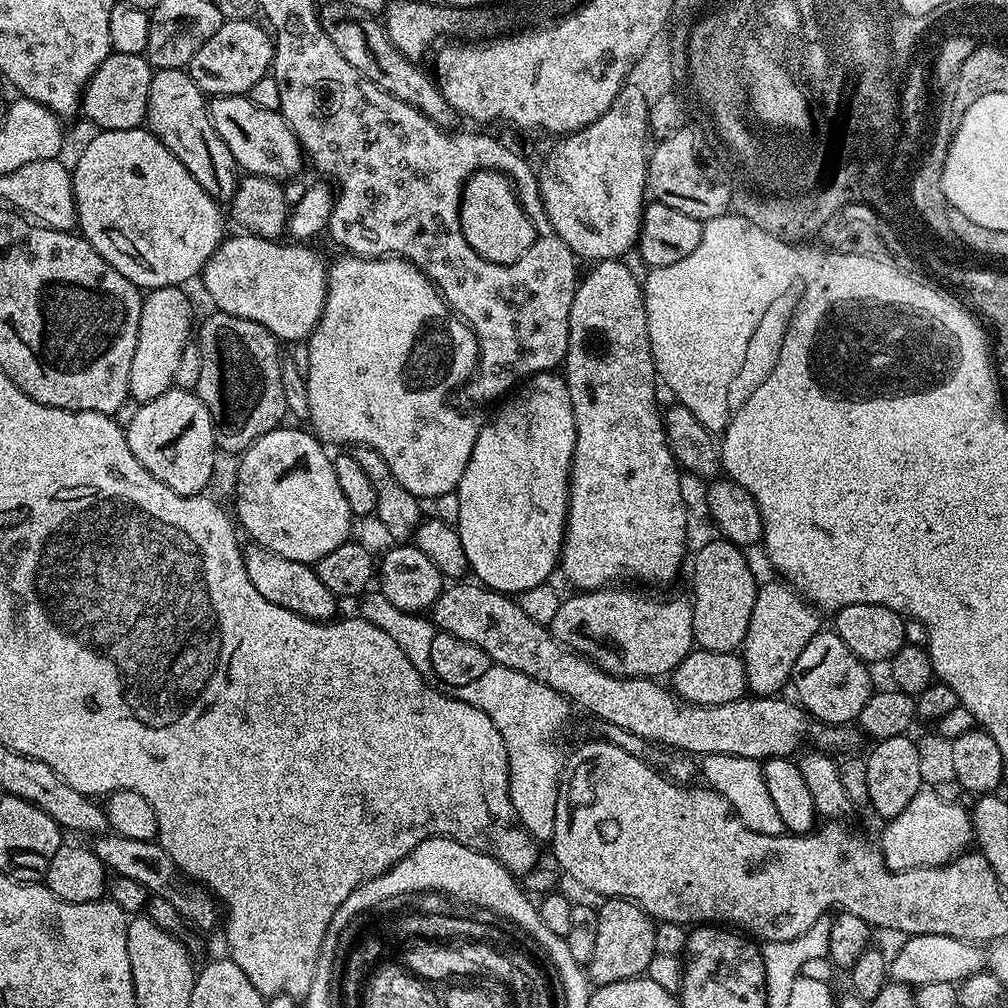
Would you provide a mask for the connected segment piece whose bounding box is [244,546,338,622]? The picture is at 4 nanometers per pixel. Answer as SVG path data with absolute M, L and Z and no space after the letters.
M252 546L252 549L244 552L244 565L250 582L254 582L254 590L258 590L266 602L274 602L274 606L282 606L294 614L305 616L307 620L328 622L337 615L338 598L326 590L326 586L322 586L322 578L318 578L313 565L282 558L259 546Z

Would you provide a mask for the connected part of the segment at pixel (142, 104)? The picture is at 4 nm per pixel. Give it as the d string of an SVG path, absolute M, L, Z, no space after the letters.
M113 52L89 78L82 97L82 112L100 130L130 130L141 127L148 115L148 95L153 71L153 66L143 55Z

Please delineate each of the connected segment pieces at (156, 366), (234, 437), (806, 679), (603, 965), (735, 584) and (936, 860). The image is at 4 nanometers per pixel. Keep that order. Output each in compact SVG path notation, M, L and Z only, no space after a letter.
M180 286L153 288L143 297L140 305L138 338L130 362L128 379L128 395L133 400L139 396L148 396L153 400L173 387L178 362L182 362L184 348L194 336L192 304L184 291L185 289Z
M219 310L213 313L198 328L200 377L194 391L210 410L217 449L243 454L255 440L281 427L280 419L288 412L282 394L281 345L258 322Z
M821 630L798 654L798 662L792 671L791 687L796 687L795 699L805 712L820 724L848 726L859 717L862 706L872 697L874 685L869 665L857 658L836 636L835 631Z
M608 898L599 905L598 938L594 938L594 954L586 965L586 973L593 985L637 979L647 973L656 955L654 934L656 924L633 900Z
M715 538L704 544L696 552L696 561L692 564L692 638L697 649L705 652L736 652L746 638L746 630L750 626L750 614L754 614L758 579L752 573L748 560L741 549L729 544L723 538Z
M922 786L902 814L891 817L878 839L880 853L892 872L906 873L911 868L939 868L961 855L973 843L972 818L967 807L939 796L929 786Z

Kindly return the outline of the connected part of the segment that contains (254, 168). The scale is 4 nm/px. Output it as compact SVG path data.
M247 95L217 96L208 100L208 113L218 138L226 142L230 154L234 154L237 165L245 173L271 176L281 182L299 173L296 171L300 168L300 156L302 160L300 139L277 109L258 106Z

